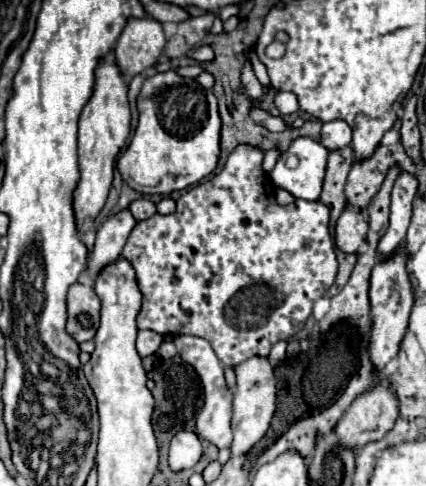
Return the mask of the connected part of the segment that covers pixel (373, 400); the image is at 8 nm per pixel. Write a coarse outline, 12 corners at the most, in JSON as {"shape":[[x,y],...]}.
{"shape":[[388,384],[360,394],[334,432],[354,450],[382,436],[398,418]]}

